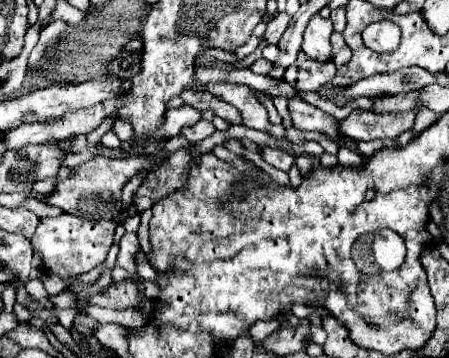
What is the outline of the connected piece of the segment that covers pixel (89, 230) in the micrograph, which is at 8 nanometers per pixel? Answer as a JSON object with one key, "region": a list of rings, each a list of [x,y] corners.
{"region":[[[62,213],[60,217],[46,217],[40,221],[32,245],[42,255],[42,263],[48,273],[60,277],[76,277],[82,275],[106,259],[106,253],[112,245],[114,237],[114,221],[86,221],[82,217],[74,217]]]}

